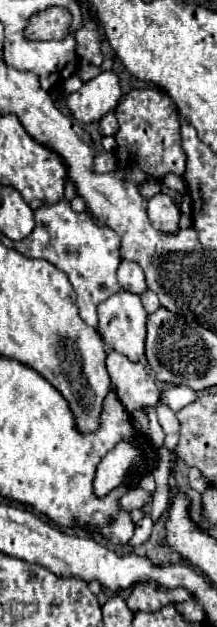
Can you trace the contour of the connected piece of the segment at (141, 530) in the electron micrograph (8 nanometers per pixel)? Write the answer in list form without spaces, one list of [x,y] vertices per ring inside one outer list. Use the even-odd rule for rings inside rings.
[[[150,504],[148,506],[144,506],[144,510],[146,510],[146,516],[136,524],[136,532],[134,532],[134,536],[130,538],[130,546],[132,548],[138,548],[140,544],[144,544],[148,538],[150,538],[150,534],[152,534],[152,520],[150,520]]]

